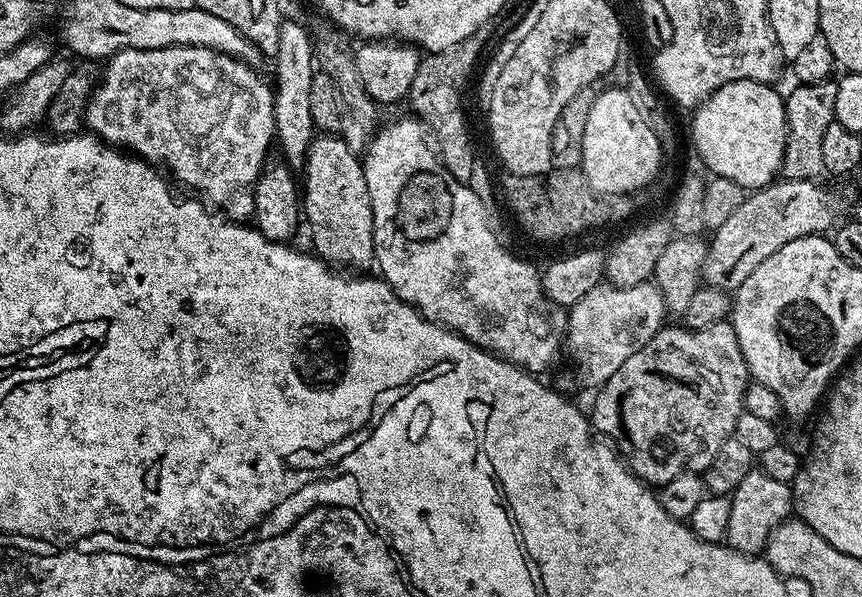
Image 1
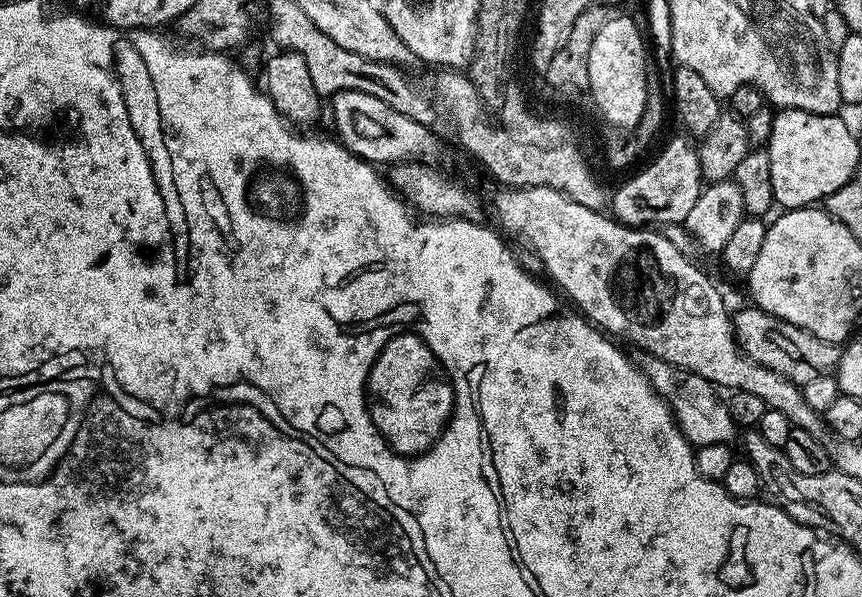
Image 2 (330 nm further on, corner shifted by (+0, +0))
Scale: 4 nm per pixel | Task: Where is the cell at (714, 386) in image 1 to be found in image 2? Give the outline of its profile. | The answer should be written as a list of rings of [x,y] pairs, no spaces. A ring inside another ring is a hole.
[[[747,306],[732,316],[732,330],[740,351],[752,357],[755,364],[766,366],[771,372],[782,374],[790,382],[803,386],[814,378],[831,376],[840,365],[841,345],[822,342],[810,330],[802,330],[782,318],[774,318],[761,308]]]

